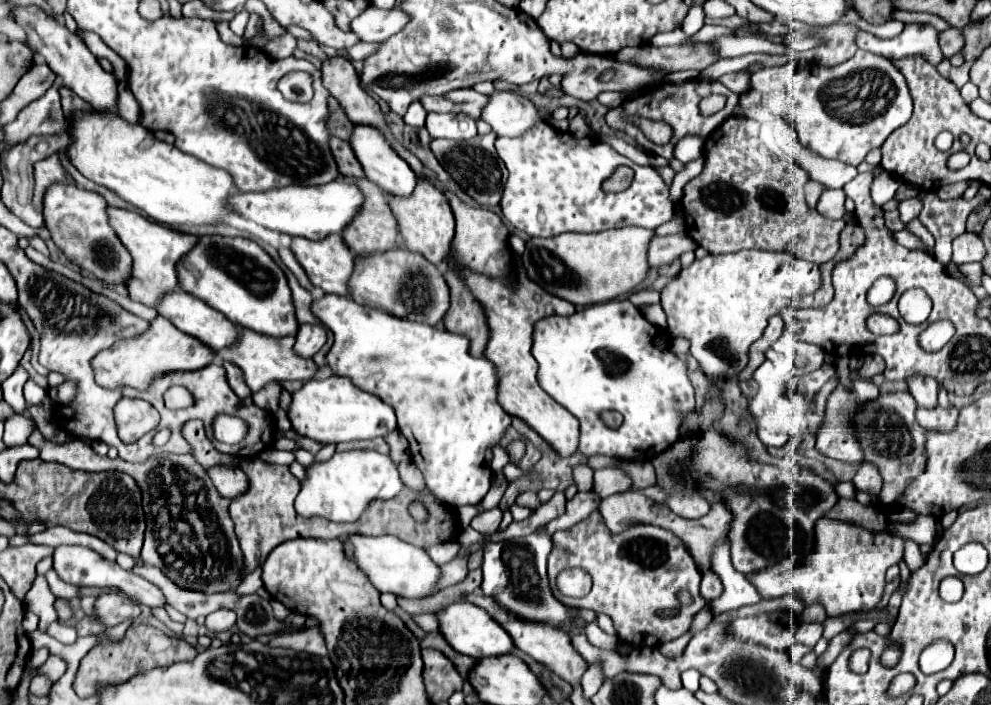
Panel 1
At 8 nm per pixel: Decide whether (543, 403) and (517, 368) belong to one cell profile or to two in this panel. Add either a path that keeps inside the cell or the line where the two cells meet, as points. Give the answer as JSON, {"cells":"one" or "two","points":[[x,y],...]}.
{"cells":"one","points":[[522,385]]}

